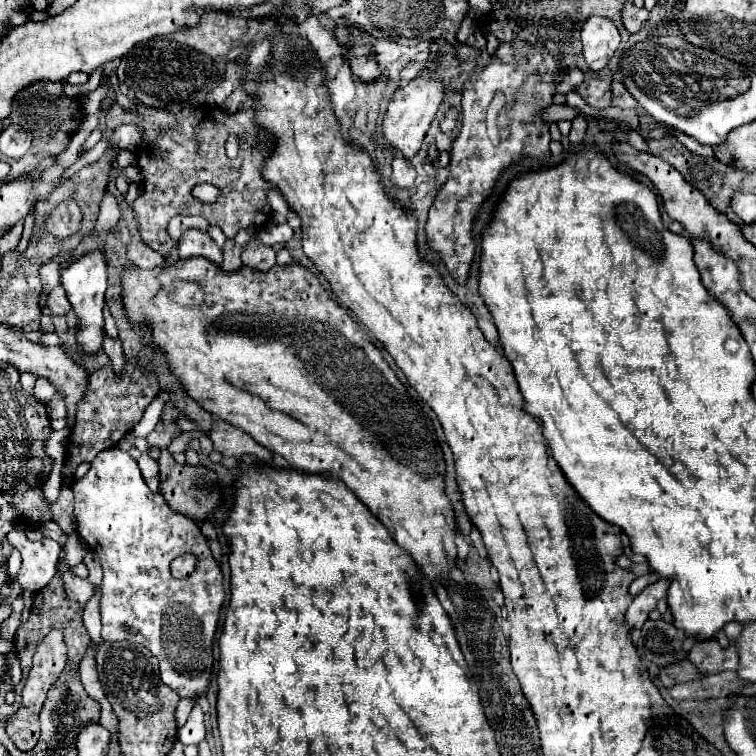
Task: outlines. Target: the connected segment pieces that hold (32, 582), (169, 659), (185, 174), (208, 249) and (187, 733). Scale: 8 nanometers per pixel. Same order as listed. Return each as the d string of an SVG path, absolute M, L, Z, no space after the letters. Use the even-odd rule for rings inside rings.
M11 531L7 539L13 547L19 549L23 557L21 571L15 581L21 585L21 589L41 591L57 571L61 545L53 539L29 541L23 531Z
M107 449L95 457L91 469L71 483L75 495L75 519L77 533L93 549L101 561L103 583L101 583L101 621L103 641L131 641L145 645L161 665L161 681L177 691L179 697L195 699L207 691L209 675L213 667L213 633L217 629L219 611L225 599L223 575L217 561L211 555L205 535L201 533L195 519L171 511L161 493L147 489L137 461L121 451ZM193 553L197 557L197 569L187 579L175 579L169 565L175 557Z
M113 101L105 111L105 119L107 129L115 129L121 123L133 123L141 131L143 141L135 153L137 165L143 173L143 195L133 203L133 213L143 243L167 257L173 247L167 223L175 215L201 215L211 225L221 227L225 237L235 237L237 231L249 225L263 227L269 221L271 205L267 201L267 189L273 185L263 179L261 167L265 157L271 153L273 139L263 129L255 127L253 109L225 115L223 109L209 105L179 109L179 113L167 113L167 109L147 109L147 105L141 103L135 107L139 117ZM229 135L239 137L239 155L235 159L225 155L225 141ZM197 183L217 185L221 191L217 203L209 207L199 203L191 195L191 189Z
M187 229L179 243L177 243L177 249L179 249L179 257L185 259L185 257L195 257L195 255L201 255L201 257L207 257L211 259L213 263L221 263L221 249L219 245L209 237L209 233L201 231L201 229Z
M199 705L193 707L187 723L179 729L179 741L183 745L197 745L201 739L205 739L205 721L203 721L203 709Z

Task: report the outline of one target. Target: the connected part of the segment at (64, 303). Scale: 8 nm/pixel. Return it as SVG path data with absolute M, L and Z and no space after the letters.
M57 285L57 287L53 287L53 289L49 291L47 307L49 307L51 315L57 315L57 317L59 317L59 315L67 315L67 313L71 311L71 303L67 301L67 295L65 295L65 291L63 291L61 285Z

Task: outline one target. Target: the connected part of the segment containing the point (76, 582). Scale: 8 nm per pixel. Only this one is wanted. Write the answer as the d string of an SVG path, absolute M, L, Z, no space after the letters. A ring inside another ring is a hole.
M63 559L59 561L59 571L57 573L63 577L63 587L65 587L65 593L71 601L77 601L77 603L85 605L91 599L93 585L87 579L81 579L81 577L73 575L71 567Z

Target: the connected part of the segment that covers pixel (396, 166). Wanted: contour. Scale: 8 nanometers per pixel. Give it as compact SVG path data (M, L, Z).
M393 157L391 167L393 167L393 175L391 175L393 185L397 185L397 187L401 187L401 189L413 187L415 167L413 167L405 157Z

